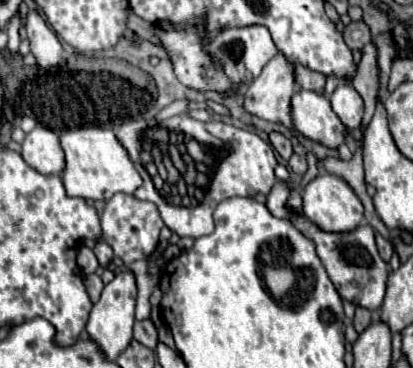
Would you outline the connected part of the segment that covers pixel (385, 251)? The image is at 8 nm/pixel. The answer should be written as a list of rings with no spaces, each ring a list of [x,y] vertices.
[[[375,232],[375,242],[377,242],[377,248],[379,248],[381,258],[383,258],[385,262],[389,262],[389,258],[391,258],[391,254],[393,254],[393,246],[391,246],[391,242],[385,240],[379,232]]]

